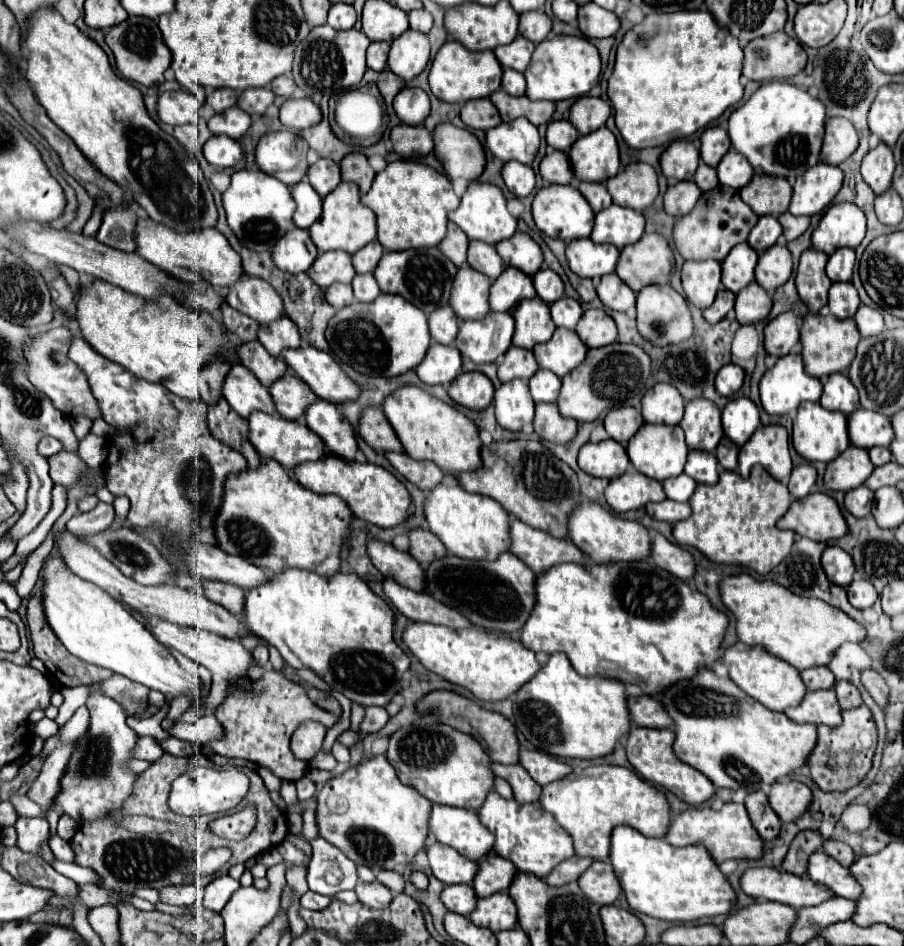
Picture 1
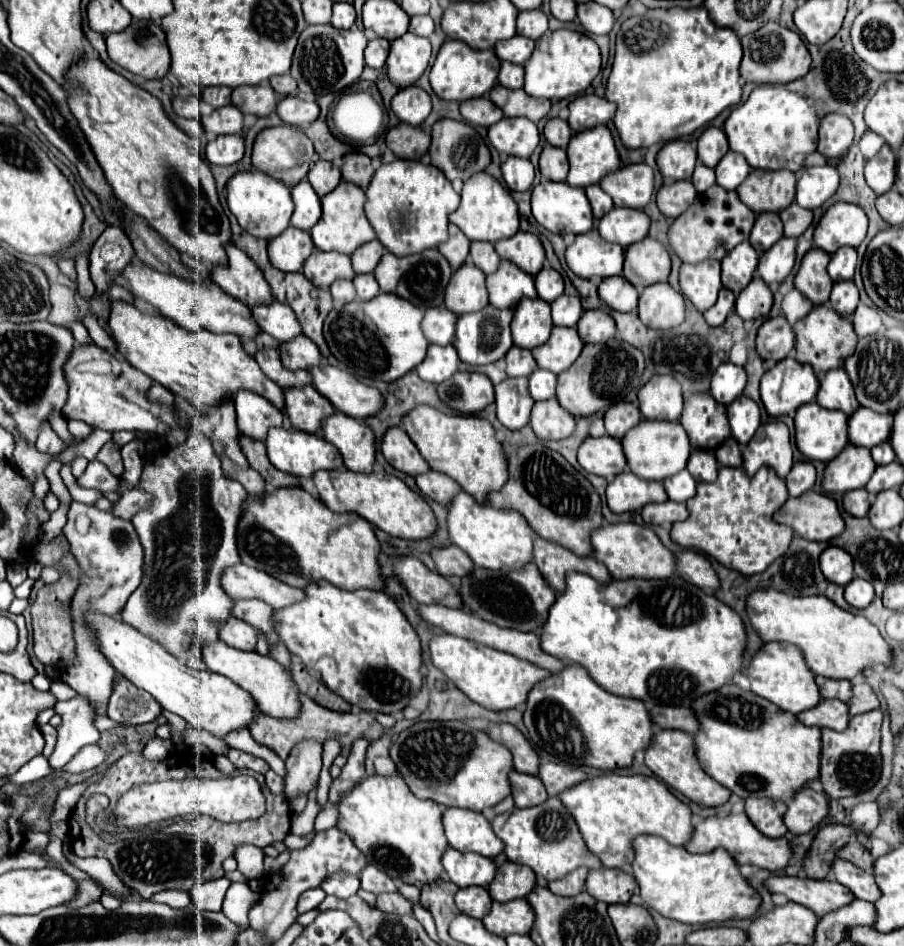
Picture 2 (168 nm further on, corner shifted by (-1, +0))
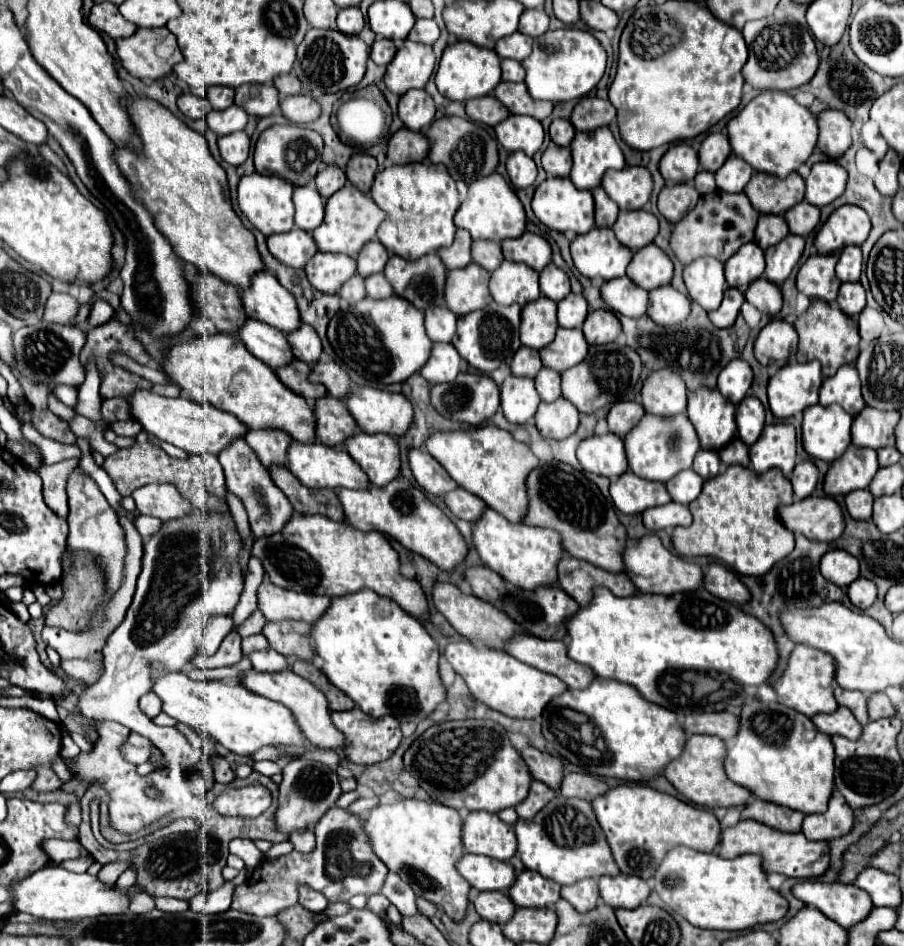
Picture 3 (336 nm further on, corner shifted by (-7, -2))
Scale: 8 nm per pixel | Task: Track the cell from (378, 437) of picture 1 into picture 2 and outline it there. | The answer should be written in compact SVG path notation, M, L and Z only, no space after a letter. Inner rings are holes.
M401 427L389 429L385 433L383 443L381 443L381 451L383 451L383 457L397 471L403 471L403 473L407 473L411 477L417 477L421 473L431 471L429 463L421 457L421 453L415 449L413 441L409 439L409 435Z

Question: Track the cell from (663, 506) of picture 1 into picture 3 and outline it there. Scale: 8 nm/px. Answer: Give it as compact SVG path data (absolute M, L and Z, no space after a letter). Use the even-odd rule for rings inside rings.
M671 501L667 505L647 509L643 513L643 523L649 531L659 531L665 527L677 527L677 525L687 527L693 523L693 517L691 517L691 511L687 505Z

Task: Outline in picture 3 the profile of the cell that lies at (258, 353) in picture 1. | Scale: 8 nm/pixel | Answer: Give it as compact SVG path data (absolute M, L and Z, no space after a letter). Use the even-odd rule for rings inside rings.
M293 359L289 365L275 369L275 373L277 373L277 377L279 377L291 391L295 391L297 395L301 395L301 397L305 397L305 399L309 399L309 401L315 401L315 399L323 397L325 391L327 391L325 385L321 385L321 383L311 383L311 381L307 379L307 375L309 375L309 365L303 363L303 361L299 361L299 359Z

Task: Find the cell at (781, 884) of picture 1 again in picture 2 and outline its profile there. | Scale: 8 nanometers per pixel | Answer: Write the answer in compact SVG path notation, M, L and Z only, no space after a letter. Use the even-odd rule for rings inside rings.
M773 875L765 881L765 885L771 893L783 893L789 897L789 901L805 905L817 917L823 917L833 909L841 909L841 905L847 905L849 901L855 899L853 893L849 893L849 889L829 879L817 881L807 877Z

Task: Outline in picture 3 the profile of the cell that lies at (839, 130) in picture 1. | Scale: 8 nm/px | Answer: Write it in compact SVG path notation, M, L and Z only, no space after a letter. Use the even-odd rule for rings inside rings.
M827 109L819 113L819 143L817 147L831 159L841 157L851 147L851 121L843 111Z

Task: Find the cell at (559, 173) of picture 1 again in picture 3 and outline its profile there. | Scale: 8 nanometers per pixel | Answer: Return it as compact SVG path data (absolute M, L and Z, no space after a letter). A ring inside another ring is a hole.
M549 143L547 151L541 157L543 161L543 169L547 171L547 175L551 177L569 177L571 171L571 151L569 147L559 147Z

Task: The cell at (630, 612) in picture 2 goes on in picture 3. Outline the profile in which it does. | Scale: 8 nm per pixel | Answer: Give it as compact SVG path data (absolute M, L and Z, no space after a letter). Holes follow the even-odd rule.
M593 587L591 601L585 607L579 607L577 613L573 613L571 617L565 619L565 629L567 629L567 655L573 661L591 667L597 677L615 679L615 681L633 685L647 701L657 703L657 705L661 705L661 707L665 707L669 711L675 711L677 715L689 715L691 711L725 711L725 709L727 711L731 711L731 709L739 711L741 705L747 703L747 699L755 699L757 687L767 681L767 677L771 675L771 671L775 669L775 663L777 663L777 647L775 647L775 639L773 639L771 631L759 619L755 619L753 615L743 613L739 607L731 605L729 601L723 601L723 599L711 595L703 587L699 587L695 591L685 591L685 593L673 593L673 595L635 593L635 595L629 595L629 597L615 597L605 587Z

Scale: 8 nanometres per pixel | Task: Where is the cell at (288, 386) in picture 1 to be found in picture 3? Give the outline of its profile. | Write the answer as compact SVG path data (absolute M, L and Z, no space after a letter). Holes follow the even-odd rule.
M321 397L315 401L313 413L317 419L317 441L329 447L341 447L345 439L357 431L357 423L341 399Z

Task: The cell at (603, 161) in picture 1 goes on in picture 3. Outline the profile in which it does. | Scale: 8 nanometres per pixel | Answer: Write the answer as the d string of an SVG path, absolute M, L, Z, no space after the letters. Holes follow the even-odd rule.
M609 127L577 133L569 147L573 153L573 169L569 179L577 189L599 187L607 169L625 167L625 157Z

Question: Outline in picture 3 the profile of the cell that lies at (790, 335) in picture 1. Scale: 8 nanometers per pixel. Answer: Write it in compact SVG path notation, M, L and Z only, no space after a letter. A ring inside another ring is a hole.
M783 319L769 321L755 341L755 357L761 365L783 367L797 345L797 331Z

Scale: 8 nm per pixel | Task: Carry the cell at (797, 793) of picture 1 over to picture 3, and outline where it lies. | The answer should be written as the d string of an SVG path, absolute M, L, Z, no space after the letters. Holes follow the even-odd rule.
M833 791L825 813L805 815L801 833L811 841L831 841L835 837L849 833L851 827L853 827L853 809L847 807L839 791Z

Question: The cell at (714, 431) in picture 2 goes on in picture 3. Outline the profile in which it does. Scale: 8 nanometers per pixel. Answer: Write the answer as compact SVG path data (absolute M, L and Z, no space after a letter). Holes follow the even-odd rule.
M717 389L689 395L687 417L699 435L701 449L719 451L735 437L735 407Z

